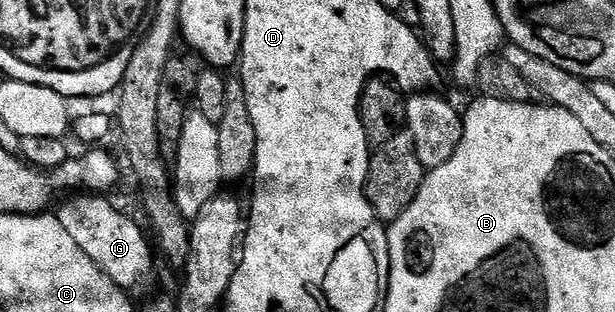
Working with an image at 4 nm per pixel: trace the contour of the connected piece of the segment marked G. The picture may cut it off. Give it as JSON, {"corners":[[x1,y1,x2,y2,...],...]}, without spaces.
{"corners":[[72,195,68,202,65,203,64,206,58,210,58,216,60,218,60,222,62,223,62,227,66,227,66,231,69,235,71,235,74,239,74,243,78,243,78,247,82,247,82,251,86,251,86,255,90,255,90,259,104,274,106,274,111,281,115,283,119,289,123,289,125,291,133,291,132,289,136,289,139,285,144,285,147,283,148,280,152,277,152,253,154,257,154,249,153,246,150,244,149,238,146,236,144,238,144,233,142,230,139,229,138,226,135,225,134,222,131,221,130,218,127,217,126,214,123,213,120,209,115,209,114,206,111,205,110,202,107,200,109,199,107,196,104,195]]}

